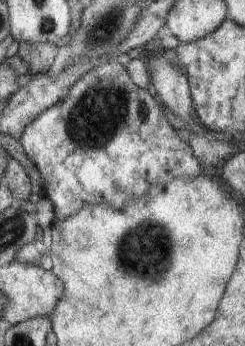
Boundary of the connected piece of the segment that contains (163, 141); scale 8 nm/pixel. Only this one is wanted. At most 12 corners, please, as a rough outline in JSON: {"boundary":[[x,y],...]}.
{"boundary":[[89,69],[19,138],[56,221],[203,167],[151,90]]}

